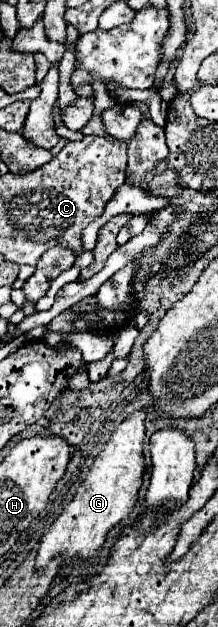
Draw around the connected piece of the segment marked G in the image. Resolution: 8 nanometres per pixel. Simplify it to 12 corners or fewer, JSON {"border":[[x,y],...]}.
{"border":[[144,420],[116,426],[36,568],[96,556],[128,518],[144,474]]}

